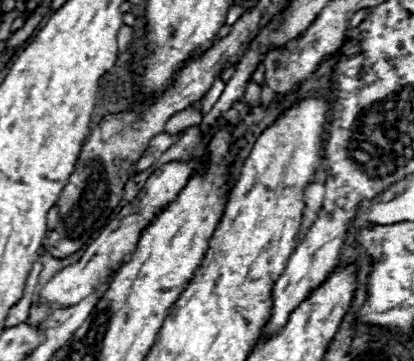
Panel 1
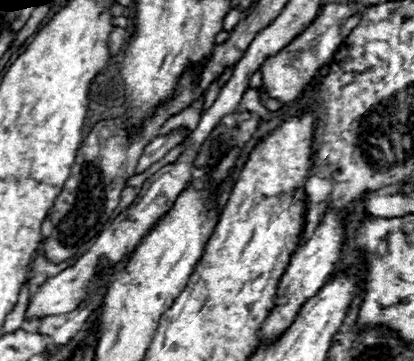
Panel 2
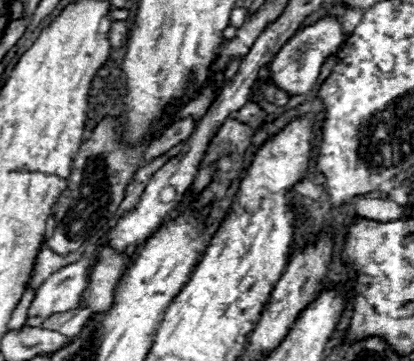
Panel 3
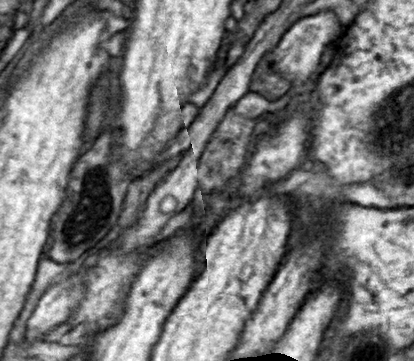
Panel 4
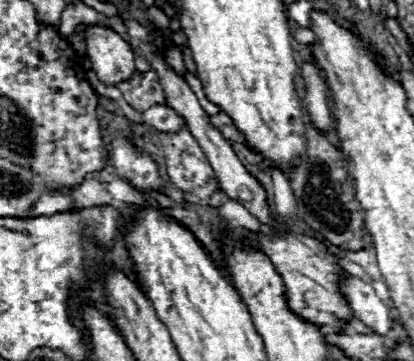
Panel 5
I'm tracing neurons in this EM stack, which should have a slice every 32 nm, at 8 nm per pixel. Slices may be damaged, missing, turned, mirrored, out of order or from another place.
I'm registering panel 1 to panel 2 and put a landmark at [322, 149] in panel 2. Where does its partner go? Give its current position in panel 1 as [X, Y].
[327, 144]

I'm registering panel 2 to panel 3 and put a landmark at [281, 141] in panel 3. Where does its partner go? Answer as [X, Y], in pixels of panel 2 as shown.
[276, 146]

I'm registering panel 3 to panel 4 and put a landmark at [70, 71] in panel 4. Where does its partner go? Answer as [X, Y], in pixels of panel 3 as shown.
[70, 60]

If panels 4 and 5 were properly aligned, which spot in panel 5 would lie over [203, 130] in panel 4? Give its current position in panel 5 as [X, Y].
[210, 141]

